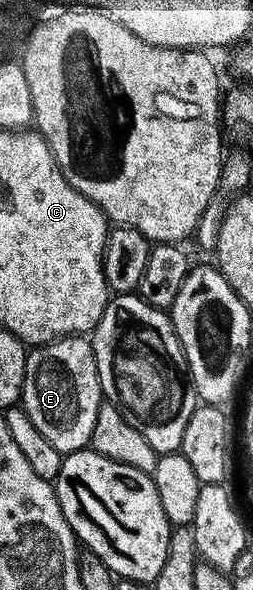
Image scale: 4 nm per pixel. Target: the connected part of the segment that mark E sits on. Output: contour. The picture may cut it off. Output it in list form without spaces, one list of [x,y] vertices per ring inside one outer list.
[[[88,336],[61,337],[58,341],[48,341],[45,345],[28,350],[20,404],[31,419],[31,423],[35,423],[35,427],[39,427],[39,431],[43,431],[43,435],[47,435],[47,439],[51,439],[51,443],[60,453],[63,455],[75,453],[79,449],[86,448],[92,442],[95,415],[102,403],[103,394],[97,378],[93,342]]]

